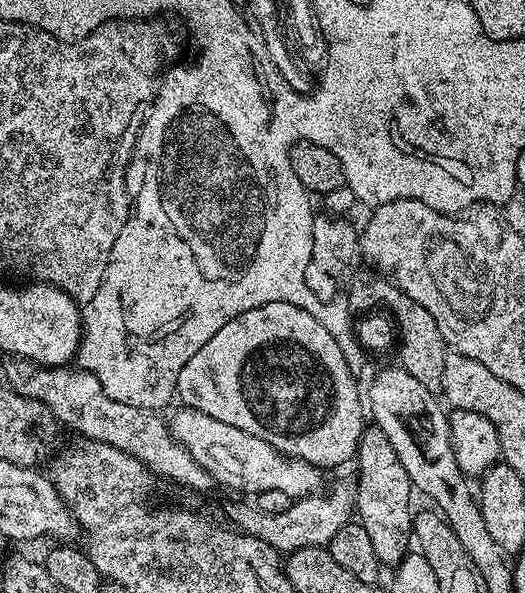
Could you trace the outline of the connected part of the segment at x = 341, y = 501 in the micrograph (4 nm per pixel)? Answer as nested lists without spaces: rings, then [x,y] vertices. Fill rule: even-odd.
[[[353,476],[342,477],[330,490],[319,491],[310,497],[291,500],[288,511],[283,513],[265,513],[258,509],[257,504],[246,499],[234,499],[226,509],[226,517],[231,526],[240,533],[247,533],[277,549],[279,554],[289,555],[304,547],[329,546],[332,535],[340,531],[340,527],[351,524],[356,510],[356,491],[358,482]]]

